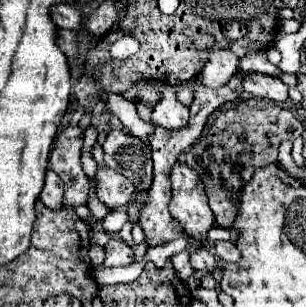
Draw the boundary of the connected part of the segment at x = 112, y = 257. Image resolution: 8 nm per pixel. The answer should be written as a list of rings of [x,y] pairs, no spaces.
[[[110,238],[108,244],[106,244],[104,248],[106,248],[106,260],[104,260],[104,266],[128,266],[128,264],[134,262],[132,248],[130,248],[124,240]]]

